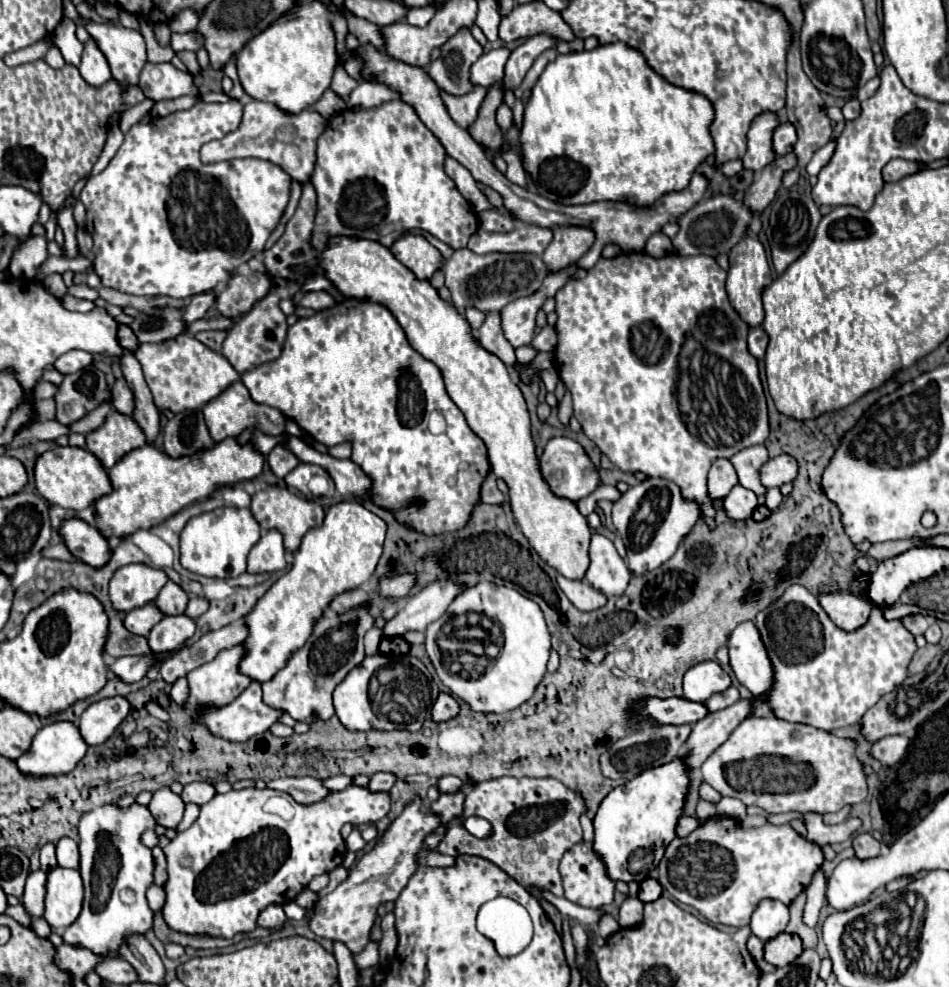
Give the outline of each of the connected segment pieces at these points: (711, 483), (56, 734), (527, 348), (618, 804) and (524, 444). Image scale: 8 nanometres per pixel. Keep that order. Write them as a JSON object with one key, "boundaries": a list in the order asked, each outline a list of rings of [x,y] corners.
{"boundaries":[[[[716,459],[708,473],[708,495],[712,501],[724,499],[728,491],[738,483],[736,471],[728,459]]],[[[56,721],[42,727],[34,735],[30,749],[16,759],[16,765],[22,773],[30,773],[30,775],[64,775],[70,773],[82,761],[86,751],[88,751],[88,743],[80,737],[78,725],[72,721]]],[[[525,345],[515,349],[516,361],[520,364],[527,364],[536,356],[537,351],[530,345]]],[[[676,757],[670,763],[646,769],[604,797],[594,817],[594,851],[606,863],[610,879],[640,883],[650,875],[652,869],[628,869],[628,859],[638,847],[654,847],[654,865],[660,863],[666,847],[676,837],[676,825],[690,791],[690,775],[692,767],[686,757]]],[[[330,237],[326,249],[318,257],[320,267],[324,271],[324,277],[344,295],[344,297],[356,297],[356,299],[368,299],[372,303],[380,303],[392,311],[392,315],[398,319],[400,327],[404,329],[410,345],[428,361],[432,361],[444,377],[446,391],[450,399],[460,407],[464,413],[470,429],[486,443],[488,447],[488,459],[492,473],[502,477],[510,489],[510,505],[516,523],[520,525],[524,537],[530,541],[530,545],[538,551],[538,555],[554,567],[558,573],[562,573],[568,579],[582,579],[584,571],[588,567],[588,545],[590,545],[590,529],[586,523],[586,517],[576,509],[576,505],[564,497],[556,497],[552,489],[548,489],[548,483],[544,481],[540,473],[540,459],[536,455],[536,445],[530,433],[530,415],[526,409],[526,401],[522,397],[520,387],[512,381],[506,365],[492,353],[488,353],[480,341],[474,337],[474,331],[468,323],[468,319],[450,303],[444,301],[438,291],[430,285],[428,279],[418,279],[408,267],[404,267],[388,247],[384,247],[380,241],[368,241],[368,239],[356,239],[356,237]]]]}

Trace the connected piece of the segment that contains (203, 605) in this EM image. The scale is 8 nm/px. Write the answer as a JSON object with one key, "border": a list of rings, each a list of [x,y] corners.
{"border":[[[192,597],[190,603],[188,603],[188,609],[186,609],[186,615],[192,617],[192,619],[198,619],[202,613],[206,613],[210,607],[210,603],[204,599],[204,597]]]}

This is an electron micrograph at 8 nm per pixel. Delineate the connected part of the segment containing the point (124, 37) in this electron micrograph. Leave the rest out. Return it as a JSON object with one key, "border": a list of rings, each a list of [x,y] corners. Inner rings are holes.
{"border":[[[86,23],[86,31],[94,37],[100,51],[106,55],[112,77],[120,83],[138,83],[138,75],[146,65],[146,43],[140,31],[122,25]]]}

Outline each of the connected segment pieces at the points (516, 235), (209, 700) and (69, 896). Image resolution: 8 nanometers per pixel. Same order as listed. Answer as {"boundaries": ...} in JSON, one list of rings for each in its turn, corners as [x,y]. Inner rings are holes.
{"boundaries":[[[[518,223],[510,233],[486,233],[478,229],[470,241],[468,249],[486,255],[486,253],[534,253],[542,255],[548,243],[552,241],[552,231],[536,225]]],[[[242,643],[234,645],[232,649],[220,651],[212,661],[208,661],[208,663],[200,665],[198,669],[194,669],[192,673],[188,673],[186,679],[190,683],[190,697],[186,701],[186,709],[196,711],[204,705],[220,707],[220,705],[234,701],[252,683],[250,677],[244,677],[244,673],[240,673],[240,661],[244,659],[244,653],[246,653],[246,649],[244,649]]],[[[54,867],[48,871],[46,881],[46,911],[44,919],[56,927],[66,929],[76,921],[82,909],[84,885],[76,869]]]]}

